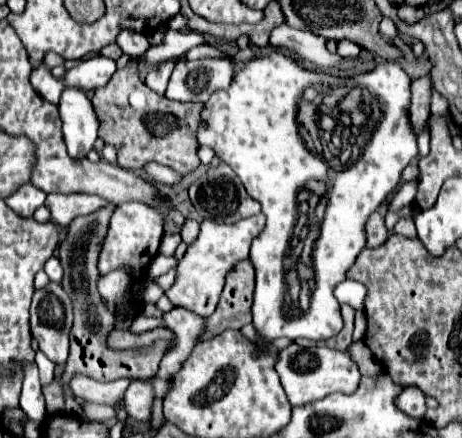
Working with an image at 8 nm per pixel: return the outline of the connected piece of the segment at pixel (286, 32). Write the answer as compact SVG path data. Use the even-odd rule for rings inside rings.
M281 24L271 32L271 44L275 48L295 52L299 58L309 60L319 70L325 70L345 60L339 54L329 54L325 48L325 42L319 42L319 36L309 34L309 30L291 28L287 24Z

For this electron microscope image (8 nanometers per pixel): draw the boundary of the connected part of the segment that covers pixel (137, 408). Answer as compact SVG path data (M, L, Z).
M133 380L125 392L127 414L137 422L145 422L145 418L149 418L149 412L151 412L153 396L155 394L149 384L143 384L141 380Z

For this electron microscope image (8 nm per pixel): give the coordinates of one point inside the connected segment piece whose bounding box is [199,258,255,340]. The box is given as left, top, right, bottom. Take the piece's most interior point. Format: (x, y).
(234, 309)

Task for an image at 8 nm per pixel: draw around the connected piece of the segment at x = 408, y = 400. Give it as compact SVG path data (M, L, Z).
M407 386L403 388L403 392L397 398L397 406L401 410L405 410L405 414L413 416L413 418L423 418L427 404L425 404L425 394L417 388L417 386Z

